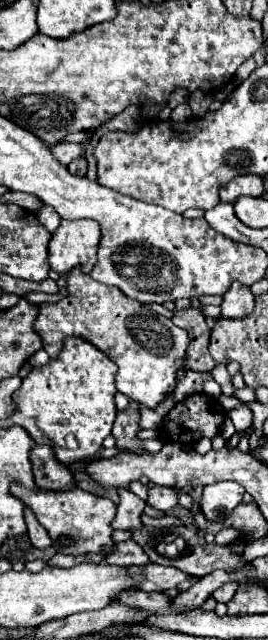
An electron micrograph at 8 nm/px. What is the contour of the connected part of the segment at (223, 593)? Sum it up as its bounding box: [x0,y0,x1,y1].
[213,583,239,603]

